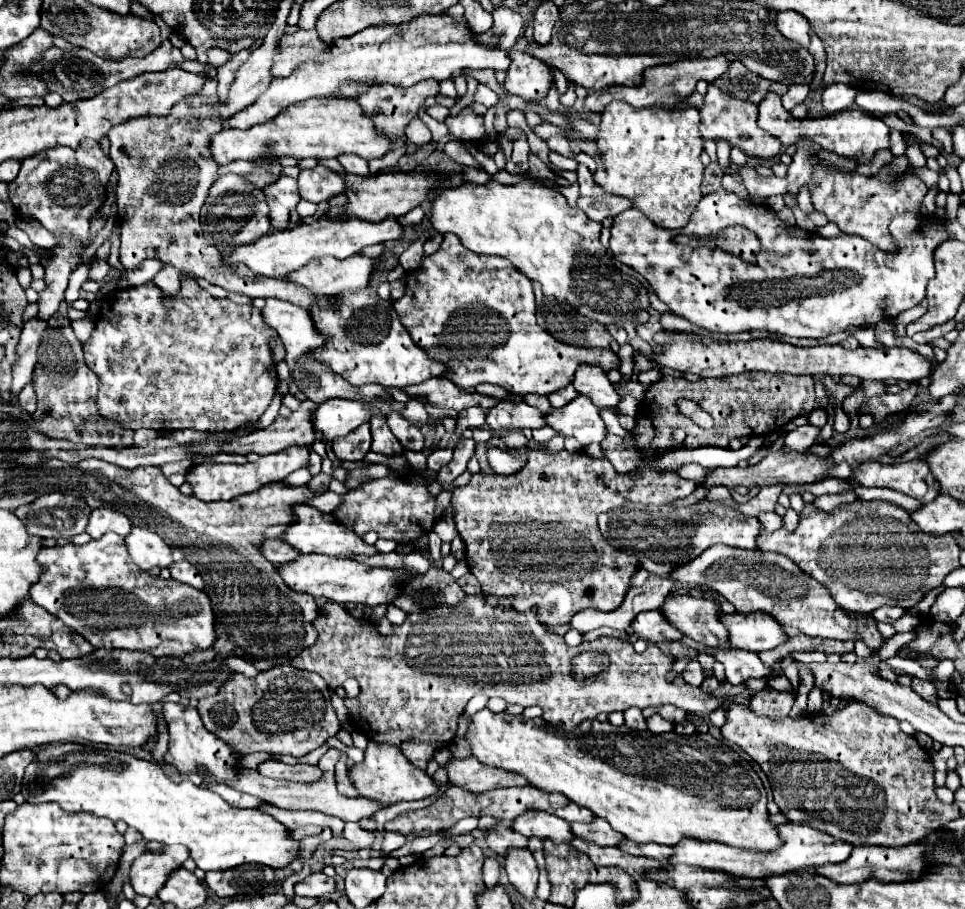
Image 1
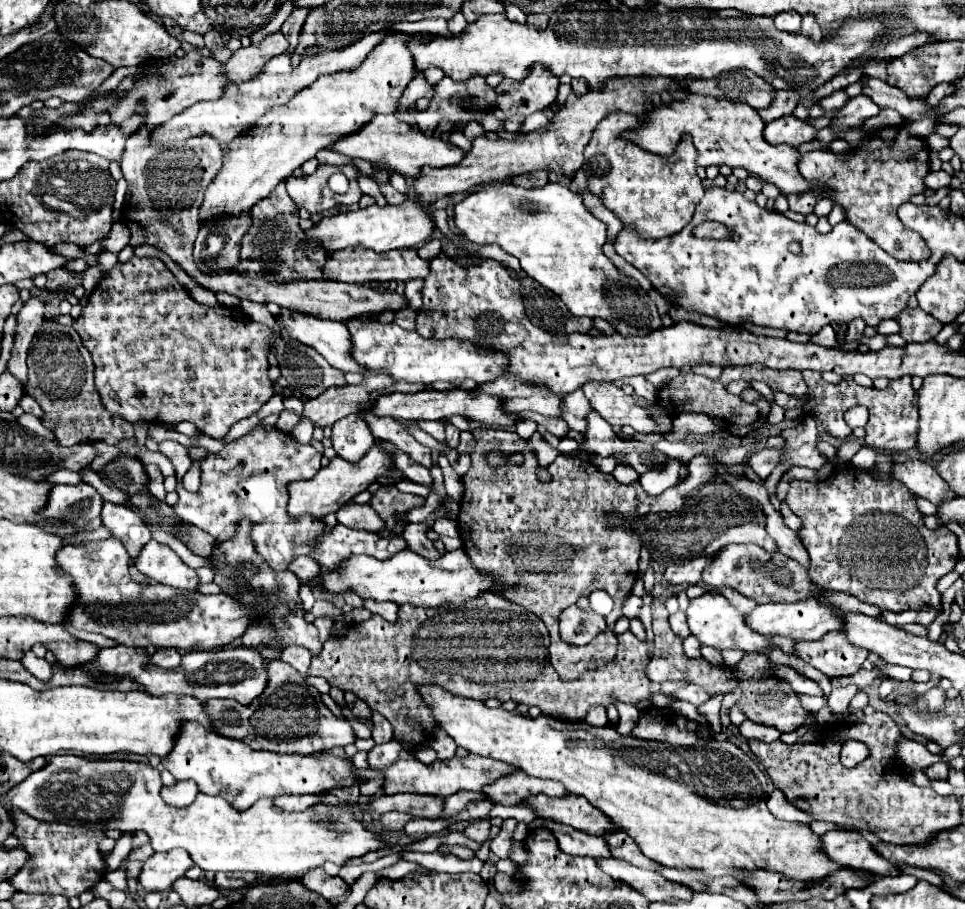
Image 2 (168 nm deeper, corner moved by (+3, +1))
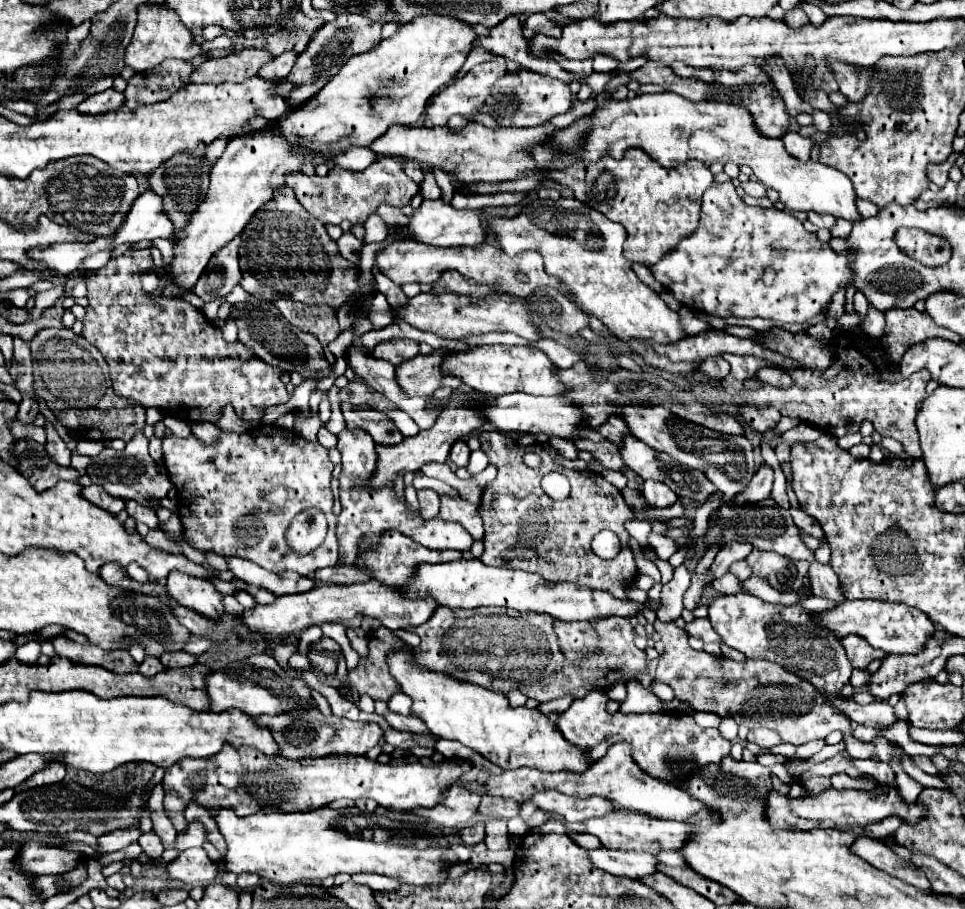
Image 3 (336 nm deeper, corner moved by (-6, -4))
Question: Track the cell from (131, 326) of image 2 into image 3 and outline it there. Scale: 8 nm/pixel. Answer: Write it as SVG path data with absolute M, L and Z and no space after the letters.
M131 249L119 257L113 257L105 267L87 271L87 315L83 319L83 337L95 345L105 357L117 395L131 397L145 407L159 407L167 415L185 419L187 423L211 421L221 415L221 407L231 403L235 413L245 421L259 421L263 417L263 405L279 405L289 401L289 393L281 381L281 369L257 359L251 349L241 343L227 343L221 337L221 329L205 319L205 315L183 299L151 299L141 287L141 273L151 271L153 257L149 249Z

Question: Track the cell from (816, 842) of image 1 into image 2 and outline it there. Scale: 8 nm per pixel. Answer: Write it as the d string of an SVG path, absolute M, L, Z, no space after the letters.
M832 830L826 832L820 840L822 840L822 852L840 866L872 870L884 876L898 874L898 870L888 860L884 860L874 852L872 844L860 832Z

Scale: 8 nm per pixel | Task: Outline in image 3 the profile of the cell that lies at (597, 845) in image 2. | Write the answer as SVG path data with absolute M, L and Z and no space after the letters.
M593 849L589 851L591 861L595 867L617 875L617 877L629 877L629 879L643 879L647 875L657 873L657 857L651 853L623 853L615 849Z

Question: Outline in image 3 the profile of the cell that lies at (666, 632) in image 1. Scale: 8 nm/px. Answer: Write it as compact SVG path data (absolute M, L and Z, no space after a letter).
M695 619L691 623L685 625L685 631L697 639L701 639L703 643L713 643L713 641L719 641L719 635L713 631L711 623L707 619Z

